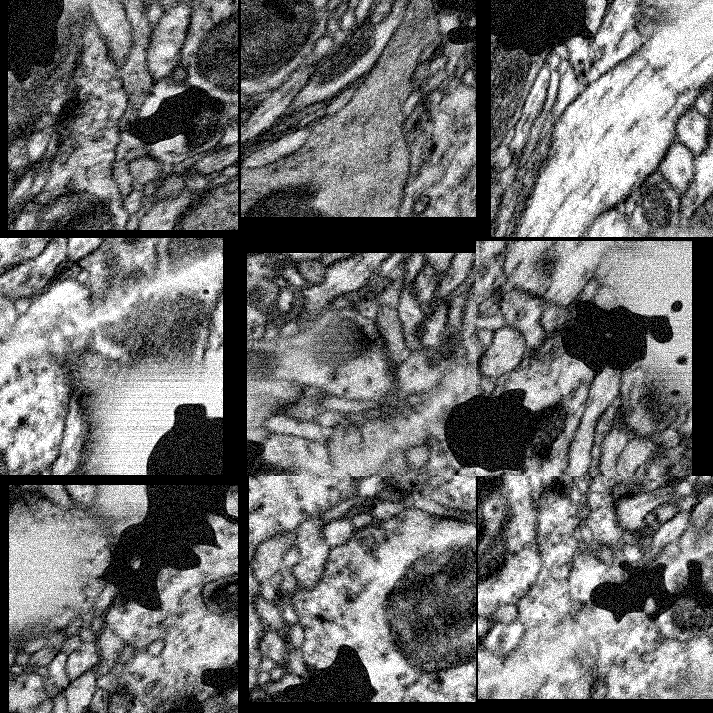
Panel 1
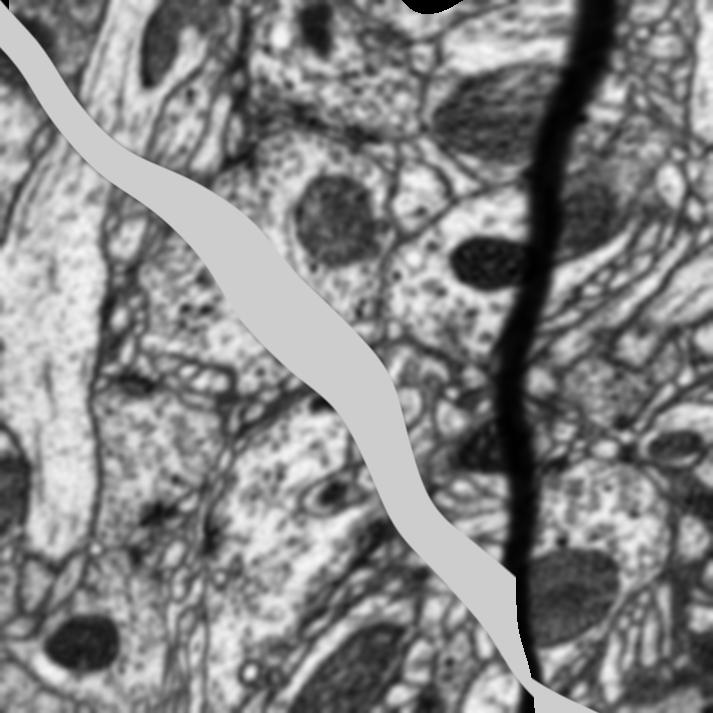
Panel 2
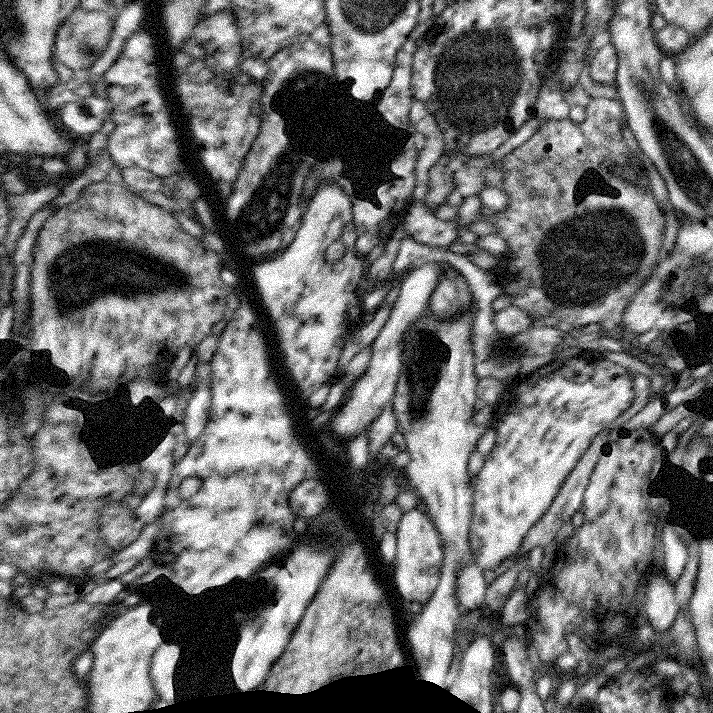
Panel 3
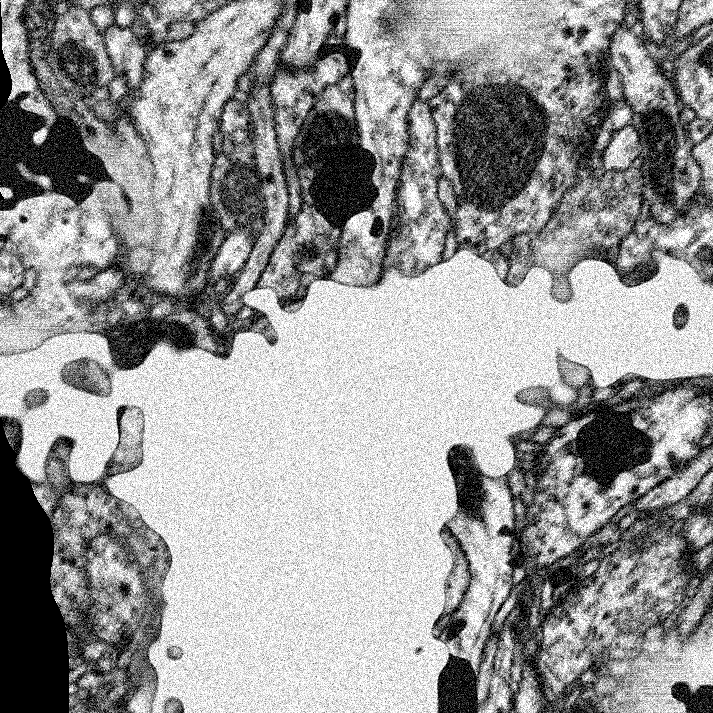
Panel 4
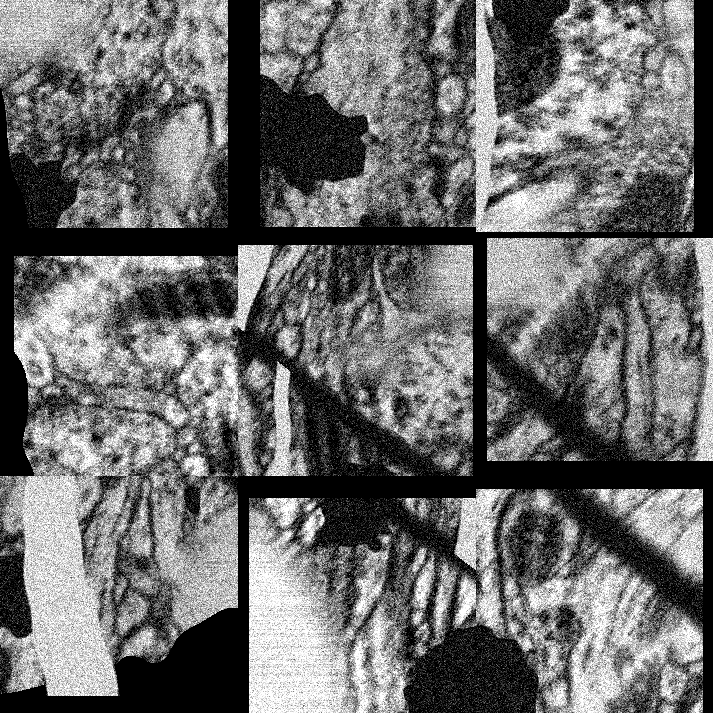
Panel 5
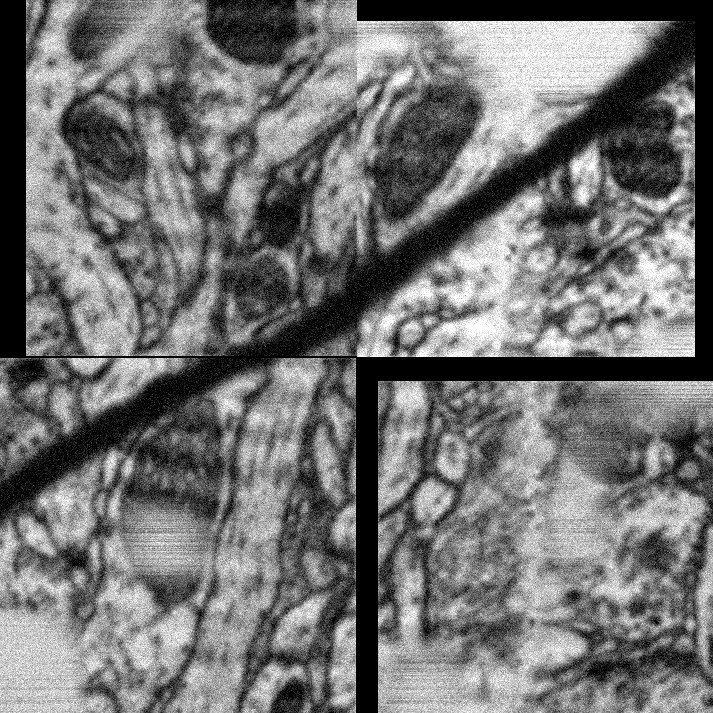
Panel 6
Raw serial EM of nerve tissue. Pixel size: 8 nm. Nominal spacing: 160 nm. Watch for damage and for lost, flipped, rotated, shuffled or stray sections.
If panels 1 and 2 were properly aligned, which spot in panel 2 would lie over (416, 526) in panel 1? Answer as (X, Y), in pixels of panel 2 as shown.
(296, 139)

